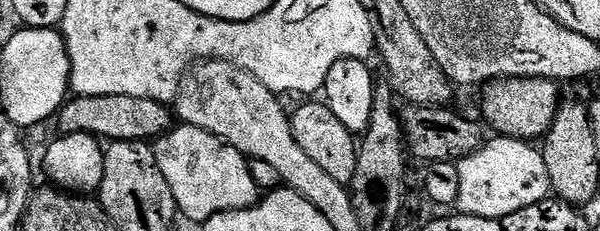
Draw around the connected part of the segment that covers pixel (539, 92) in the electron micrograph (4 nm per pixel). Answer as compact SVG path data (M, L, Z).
M500 78L487 82L481 91L482 114L487 122L485 125L490 125L495 130L493 133L498 136L525 140L541 139L549 134L550 125L554 123L558 112L558 90L559 83L548 78Z

